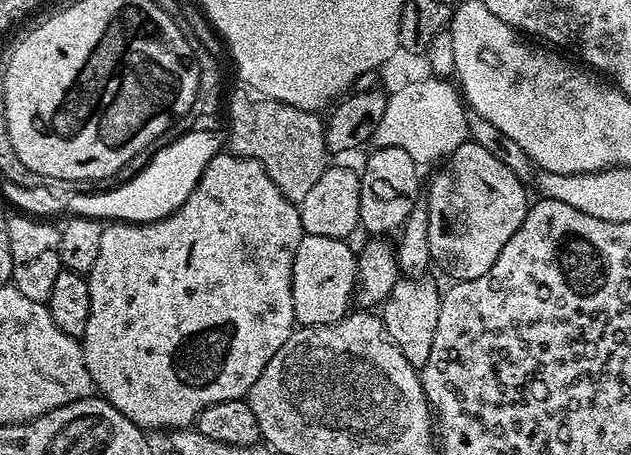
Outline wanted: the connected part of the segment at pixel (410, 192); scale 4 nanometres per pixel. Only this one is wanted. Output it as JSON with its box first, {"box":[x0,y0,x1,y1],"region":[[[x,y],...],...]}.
{"box":[359,147,422,236],"region":[[[382,147],[373,149],[372,155],[364,162],[364,170],[359,175],[361,184],[360,198],[360,220],[359,225],[368,229],[367,232],[372,236],[388,236],[388,233],[399,231],[403,226],[406,216],[410,216],[410,212],[414,208],[414,204],[421,197],[422,182],[420,186],[421,167],[410,158],[409,153],[404,152],[401,148]]]}

